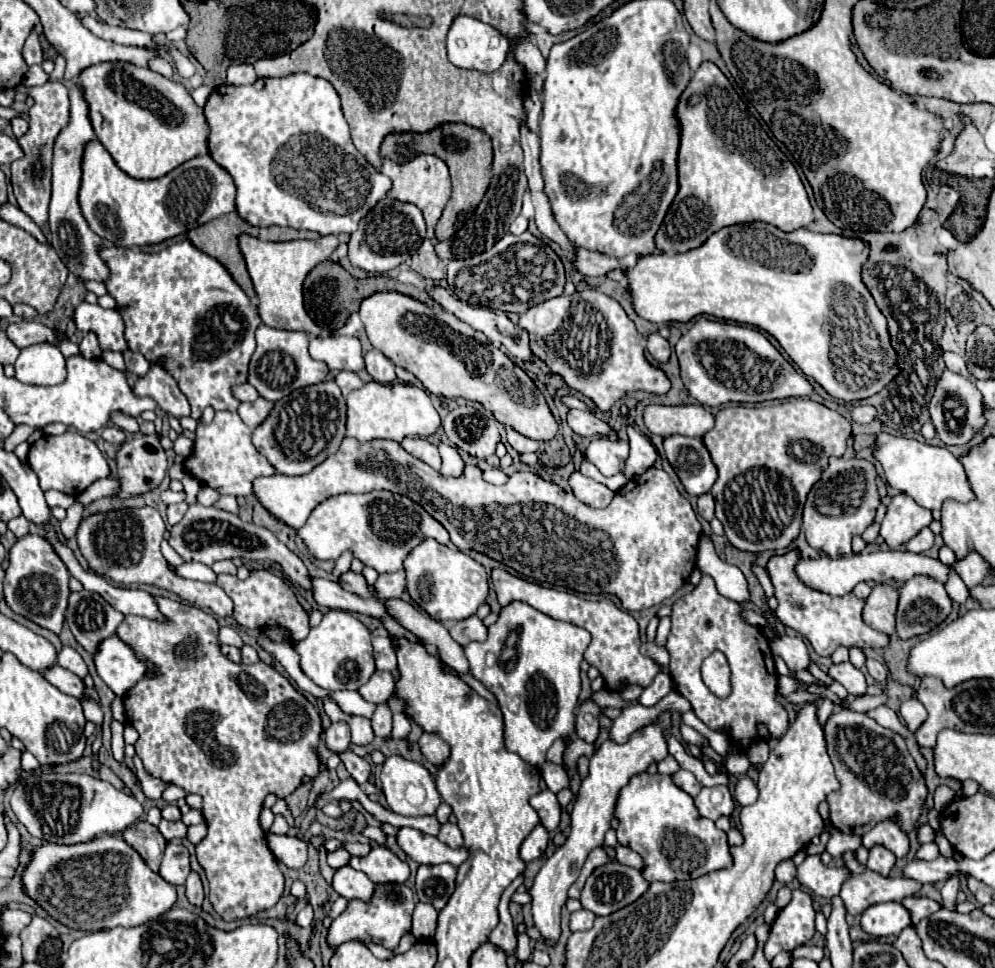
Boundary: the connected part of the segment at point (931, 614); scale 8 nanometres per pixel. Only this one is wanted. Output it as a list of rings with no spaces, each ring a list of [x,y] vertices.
[[[915,576],[899,590],[897,634],[909,640],[937,628],[951,612],[945,586],[929,576]]]

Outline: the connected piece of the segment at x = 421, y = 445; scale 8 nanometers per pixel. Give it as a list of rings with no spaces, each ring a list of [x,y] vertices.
[[[405,438],[405,440],[401,442],[401,446],[403,446],[409,454],[413,454],[415,458],[423,460],[425,464],[429,464],[431,468],[435,468],[435,470],[441,468],[441,456],[439,456],[439,452],[437,452],[437,446],[431,444],[429,440],[425,440],[425,438]]]

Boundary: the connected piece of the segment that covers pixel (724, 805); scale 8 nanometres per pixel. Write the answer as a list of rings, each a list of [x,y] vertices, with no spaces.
[[[713,786],[713,788],[703,788],[699,796],[695,796],[695,806],[701,816],[715,822],[721,816],[731,816],[735,802],[727,786]]]

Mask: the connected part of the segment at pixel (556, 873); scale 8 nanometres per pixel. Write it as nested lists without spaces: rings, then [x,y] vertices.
[[[669,712],[661,714],[661,724],[649,724],[641,730],[637,730],[627,744],[619,746],[609,740],[605,740],[595,756],[589,762],[589,774],[581,782],[581,790],[575,798],[573,812],[571,812],[571,832],[563,846],[557,848],[557,852],[543,864],[539,874],[535,876],[531,898],[533,898],[533,922],[535,928],[549,940],[559,938],[559,920],[561,920],[561,906],[567,902],[567,888],[577,880],[579,870],[587,858],[587,854],[603,844],[605,832],[611,828],[613,808],[617,800],[617,792],[629,782],[633,774],[645,772],[651,762],[659,762],[667,756],[667,744],[661,734],[663,728],[669,726]]]

